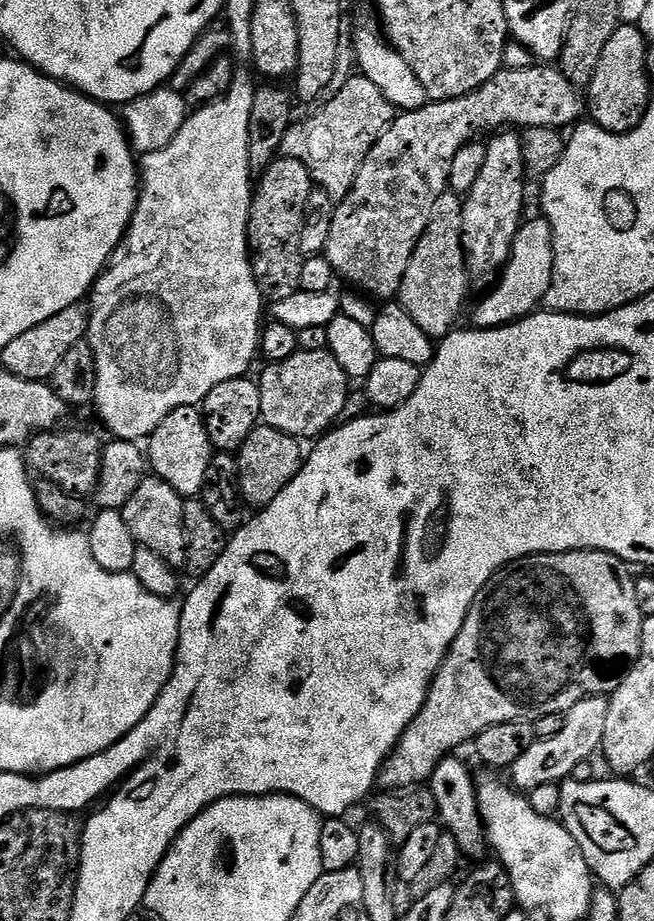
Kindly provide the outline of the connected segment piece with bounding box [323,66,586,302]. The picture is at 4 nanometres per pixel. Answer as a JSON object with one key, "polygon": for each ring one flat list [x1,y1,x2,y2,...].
{"polygon":[[533,66,501,67,494,79,487,80,481,88,470,94,459,96,456,100,429,102,413,112,400,112,382,138,374,142,370,154,366,154,366,162,362,162,362,170,358,170,358,178,350,194,346,194,346,198,335,205,334,222,330,222,330,238,323,255,328,257,330,266,341,281,349,280,356,287,353,289,369,297,381,296,381,301,391,301,399,293,406,266,410,266,410,258,424,236,426,226,432,221,432,211,438,198,449,191,450,162,454,162,454,154,458,154,462,146,483,137,480,136,483,132,492,134,503,128,523,130,546,126,564,130,581,119,580,112,582,116,585,108,581,89,575,88,566,79,559,67]]}

